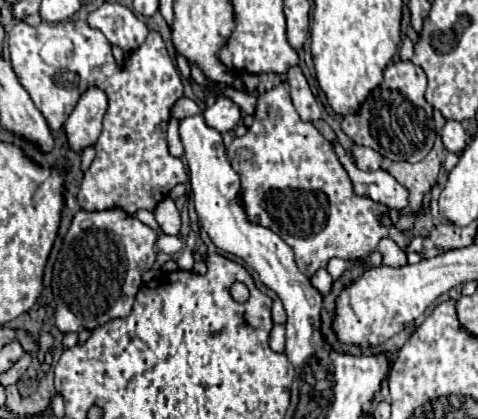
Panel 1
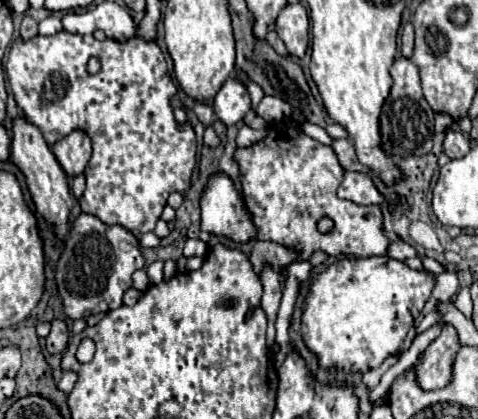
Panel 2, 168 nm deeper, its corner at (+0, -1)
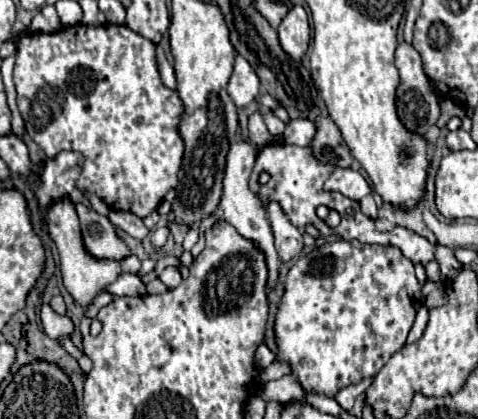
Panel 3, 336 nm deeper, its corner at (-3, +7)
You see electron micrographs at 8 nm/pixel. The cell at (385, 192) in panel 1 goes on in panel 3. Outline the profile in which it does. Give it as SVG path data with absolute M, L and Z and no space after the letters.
M335 168L335 172L325 182L325 190L341 192L351 200L361 200L363 196L371 194L367 180L357 170L351 168Z

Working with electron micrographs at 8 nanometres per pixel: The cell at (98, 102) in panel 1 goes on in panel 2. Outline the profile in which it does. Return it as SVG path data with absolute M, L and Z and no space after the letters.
M76 130L66 138L62 138L60 142L56 142L50 150L54 152L58 164L62 164L62 170L66 172L66 176L74 178L84 172L92 154L92 144L84 132Z

